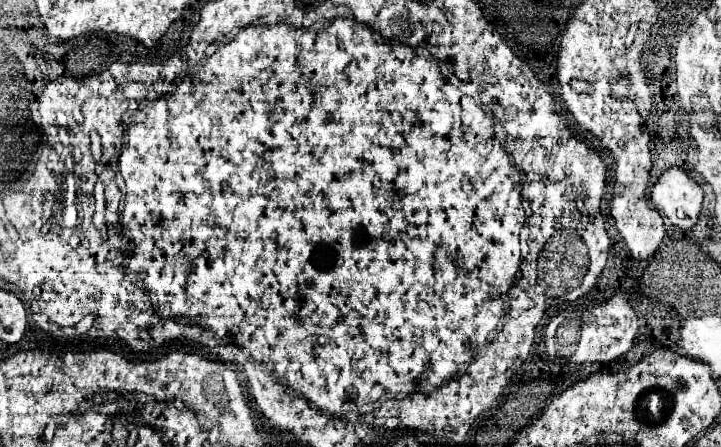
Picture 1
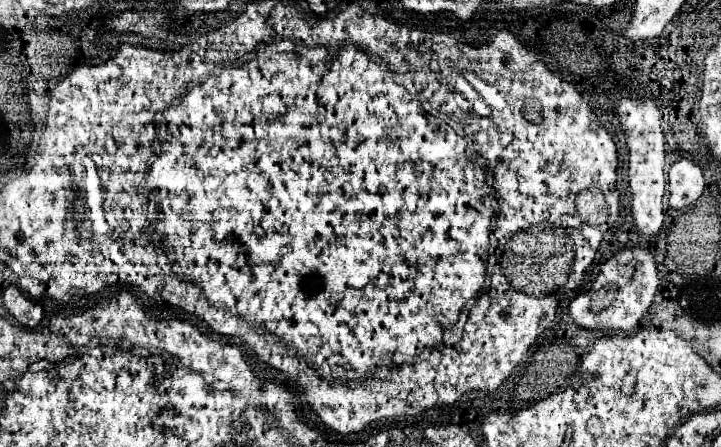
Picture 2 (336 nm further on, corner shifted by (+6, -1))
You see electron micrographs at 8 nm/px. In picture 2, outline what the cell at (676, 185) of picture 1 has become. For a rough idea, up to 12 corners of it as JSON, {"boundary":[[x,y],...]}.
{"boundary":[[689,158],[669,170],[669,204],[685,208],[703,194],[701,168]]}

